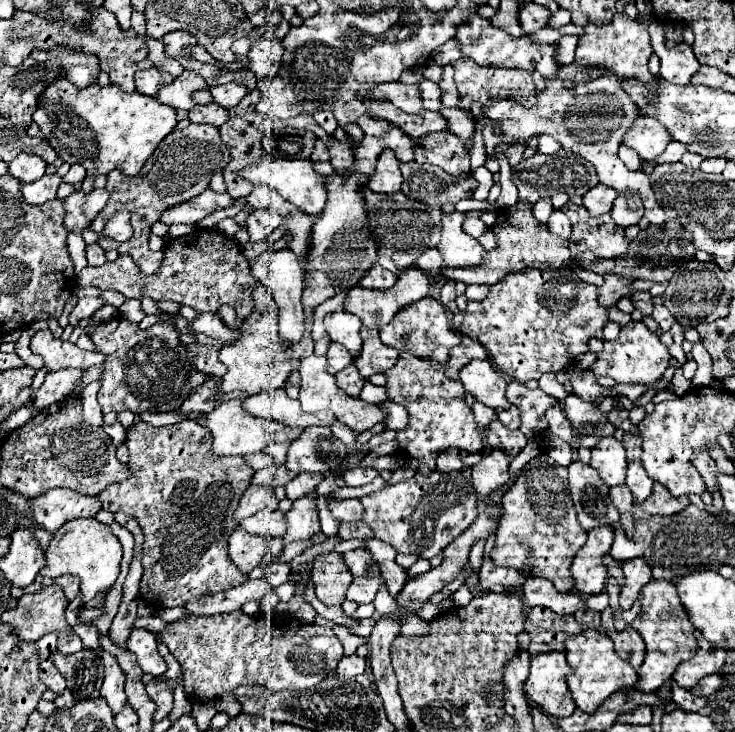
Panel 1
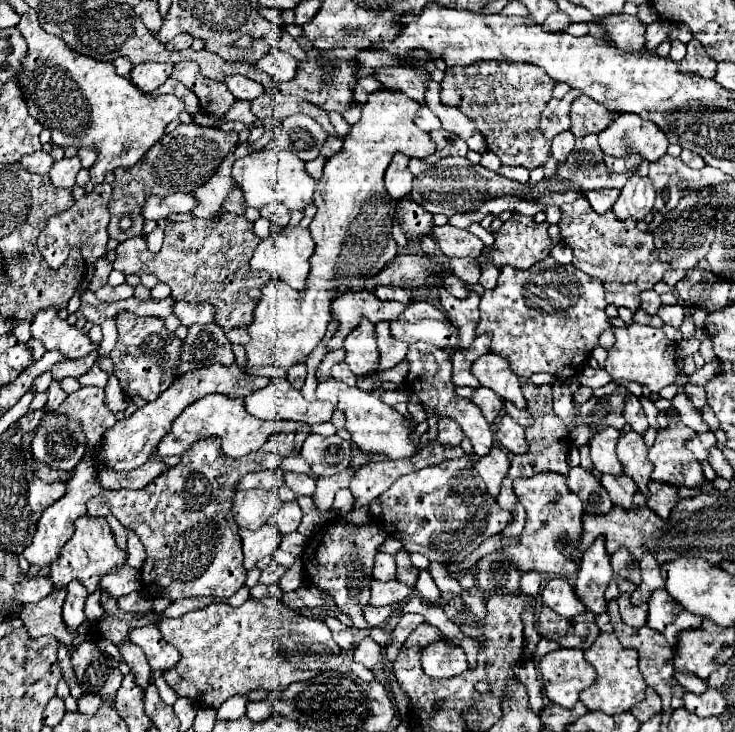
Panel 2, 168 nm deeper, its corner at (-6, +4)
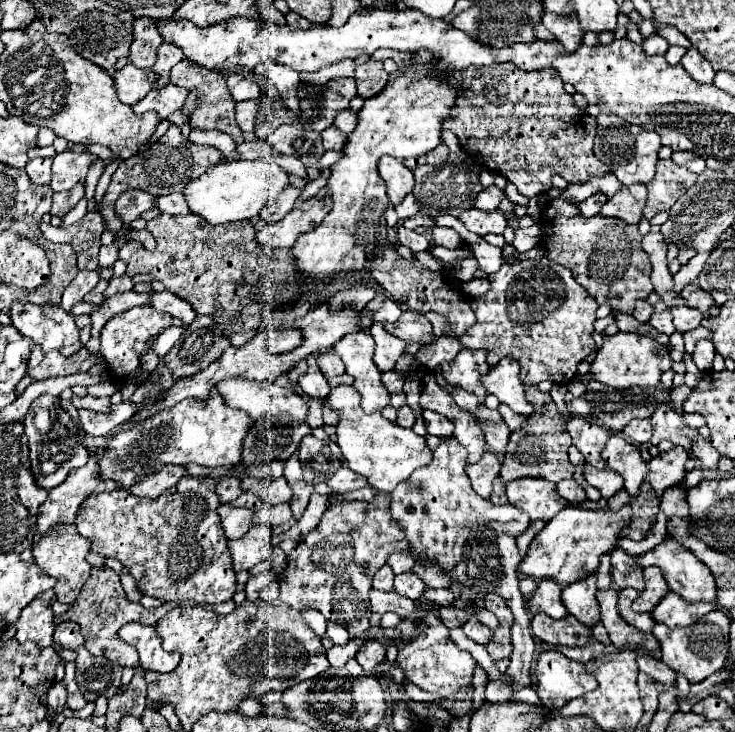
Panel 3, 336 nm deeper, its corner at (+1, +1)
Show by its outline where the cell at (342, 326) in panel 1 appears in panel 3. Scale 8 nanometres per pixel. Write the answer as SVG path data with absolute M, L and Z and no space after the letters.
M366 331L342 337L334 351L346 365L346 373L354 377L354 387L362 395L362 409L366 413L382 411L390 405L390 393L380 381L380 371L372 361L374 339Z

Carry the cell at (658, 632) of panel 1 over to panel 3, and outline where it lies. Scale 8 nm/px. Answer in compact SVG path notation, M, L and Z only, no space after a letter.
M670 591L658 607L654 607L652 617L656 623L664 623L668 627L688 627L714 609L716 603L686 603L680 595Z

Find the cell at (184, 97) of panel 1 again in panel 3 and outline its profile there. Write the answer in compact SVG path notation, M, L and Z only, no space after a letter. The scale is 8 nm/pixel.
M168 85L164 89L154 89L140 103L136 103L132 107L132 111L134 113L156 111L160 119L166 119L182 107L182 103L186 101L186 95L188 95L188 91L182 87L176 87L176 85Z

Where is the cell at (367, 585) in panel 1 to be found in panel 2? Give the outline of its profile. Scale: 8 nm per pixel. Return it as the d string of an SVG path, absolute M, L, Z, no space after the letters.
M371 580L371 606L387 606L387 604L403 604L409 596L411 596L413 588L397 582L397 580L389 580L389 582L379 582L379 580Z

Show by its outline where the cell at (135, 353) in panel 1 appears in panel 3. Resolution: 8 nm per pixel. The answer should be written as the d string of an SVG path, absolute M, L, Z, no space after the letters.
M140 305L134 307L130 311L124 311L122 315L116 315L110 323L106 323L106 327L102 329L102 347L100 353L108 363L108 371L112 373L112 379L122 383L134 369L138 369L140 365L140 355L154 343L154 339L166 329L170 327L172 317L166 313L156 311L150 305Z

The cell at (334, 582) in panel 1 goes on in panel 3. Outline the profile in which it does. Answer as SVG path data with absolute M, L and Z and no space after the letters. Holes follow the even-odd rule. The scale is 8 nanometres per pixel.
M376 493L372 501L332 503L322 515L318 527L312 529L288 555L288 567L280 577L280 599L298 611L306 611L306 609L320 611L326 617L326 621L342 625L350 633L350 637L364 635L370 629L370 615L372 615L370 599L368 599L368 591L372 589L372 577L382 565L386 565L392 553L406 549L408 549L408 539L402 527L390 515L388 493ZM372 505L386 505L386 511L374 509Z

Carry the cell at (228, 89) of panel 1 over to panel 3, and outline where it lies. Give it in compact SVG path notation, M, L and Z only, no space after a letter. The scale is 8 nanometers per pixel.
M228 75L226 81L228 81L228 89L236 101L248 101L248 99L260 97L258 85L242 75Z

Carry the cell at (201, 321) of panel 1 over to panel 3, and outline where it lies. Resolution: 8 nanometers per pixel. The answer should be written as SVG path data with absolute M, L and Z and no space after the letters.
M162 291L162 293L150 293L150 305L156 307L162 313L168 313L172 317L178 317L184 321L184 325L190 325L196 317L196 311L192 309L190 303L186 303L184 299L172 295L170 291Z

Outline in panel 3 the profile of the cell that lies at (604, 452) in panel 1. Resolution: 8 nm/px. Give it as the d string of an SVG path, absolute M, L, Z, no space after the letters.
M572 417L572 421L566 425L566 431L572 437L572 445L576 445L578 451L586 457L586 463L590 463L598 469L602 469L606 465L604 459L600 457L600 453L610 437L608 429L582 421L580 417Z

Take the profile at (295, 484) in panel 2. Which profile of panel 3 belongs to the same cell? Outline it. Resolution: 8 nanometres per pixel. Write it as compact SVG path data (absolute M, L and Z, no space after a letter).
M284 477L280 479L242 479L242 491L258 495L266 505L278 505L286 503L292 497L292 489Z

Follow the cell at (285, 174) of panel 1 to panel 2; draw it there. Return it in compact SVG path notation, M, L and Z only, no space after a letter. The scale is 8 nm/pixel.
M281 148L259 150L233 164L233 182L245 192L245 204L253 208L263 208L271 202L281 202L289 210L305 210L313 204L317 180L305 170L305 162L295 154Z

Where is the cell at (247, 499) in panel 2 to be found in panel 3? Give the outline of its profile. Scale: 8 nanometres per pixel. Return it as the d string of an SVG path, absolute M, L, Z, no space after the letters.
M220 505L218 515L222 517L222 529L224 529L226 539L240 539L252 527L252 515L254 513L250 509Z

